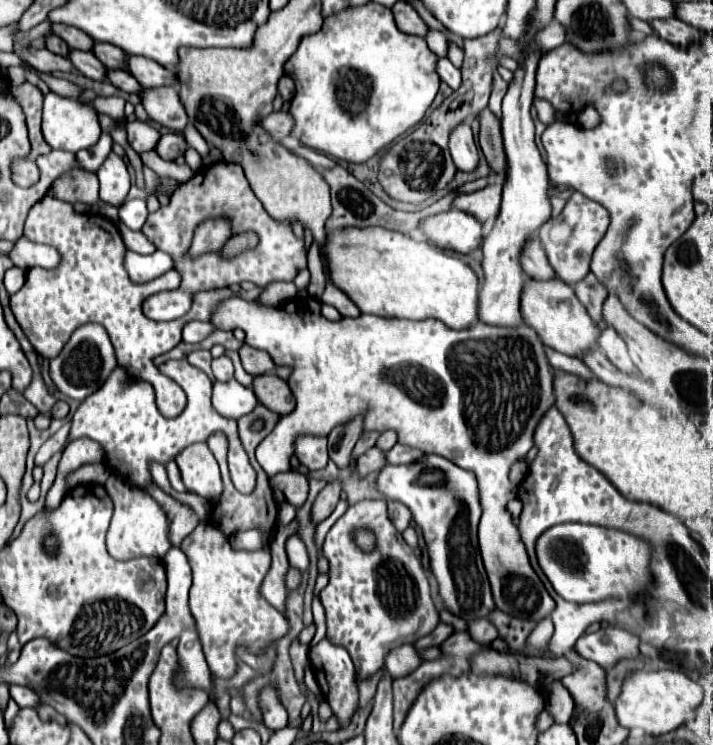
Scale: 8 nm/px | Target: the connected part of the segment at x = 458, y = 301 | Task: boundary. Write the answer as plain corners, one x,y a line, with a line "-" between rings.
338,229
338,233
326,233
326,245
320,247
320,255
328,263
330,281
344,291
362,313
414,321
434,317
452,329
466,329
478,321
478,277
458,257
446,255
428,243
418,243
388,229

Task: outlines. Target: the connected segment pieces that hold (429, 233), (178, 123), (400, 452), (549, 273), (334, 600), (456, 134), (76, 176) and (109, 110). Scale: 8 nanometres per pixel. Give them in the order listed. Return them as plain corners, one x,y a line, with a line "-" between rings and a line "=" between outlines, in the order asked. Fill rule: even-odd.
458,209
422,219
420,229
440,249
452,249
456,253
468,253
482,241
482,225
=
142,87
142,93
138,93
146,113
150,119
156,123
168,127
168,129
178,129
182,131
188,123
188,115
184,111
184,105
178,99
176,89
146,89
=
396,443
392,449
386,451
386,461
390,465
404,465
404,463
412,463
416,459
420,459
424,453
418,451
418,449
412,449
412,447
406,447
406,445
400,445
=
534,237
534,241
526,243
526,249
522,249
522,271
532,279
552,279
554,277
554,269
550,267
548,257
538,237
=
378,499
378,501
360,501
356,505
350,505
348,511
328,531
322,555
330,563
330,571
328,571
330,581
320,593
320,601
324,605
326,625
328,625
326,637
330,643
342,645
350,653
358,681
364,681
372,677
374,673
382,671
386,667
386,655
392,649
406,645
406,643
414,645
418,637
424,637
426,633
430,633
430,629
434,629
434,625
440,623
438,611
432,601
428,577
422,571
420,561
416,559
412,547
408,547
408,543
390,523
388,513
386,513
386,501
-
356,527
368,527
370,531
374,531
378,539
376,551
362,553
356,547
356,543
352,541
352,531
=
468,123
456,125
450,133
450,153
452,153
452,161
456,163
456,167
460,171
472,171
478,165
478,149
474,143
474,135
=
78,169
76,173
68,173
60,179
54,181
52,185
54,195
62,201
68,203
88,203
88,205
98,205
102,203
98,197
98,177
96,173
=
98,96
93,100
94,108
99,114
109,115
116,120
122,119
124,122
127,121
124,113
125,103
126,101
123,98
117,96

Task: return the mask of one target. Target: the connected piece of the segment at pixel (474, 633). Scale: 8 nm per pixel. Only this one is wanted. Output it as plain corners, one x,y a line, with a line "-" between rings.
478,619
478,621
470,623
468,633
474,641
478,641
482,645
490,645
498,637
498,631
494,629
494,625
490,625
488,619

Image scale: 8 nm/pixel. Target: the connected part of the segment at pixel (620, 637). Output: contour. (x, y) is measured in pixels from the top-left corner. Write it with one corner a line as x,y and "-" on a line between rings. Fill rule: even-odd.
608,625
608,627
598,629
596,633
582,635
576,641
574,649
582,657
596,661
604,669
610,669
622,659
638,657
640,655
638,643
640,643
640,639
636,635
628,633
626,629
618,629
618,627

